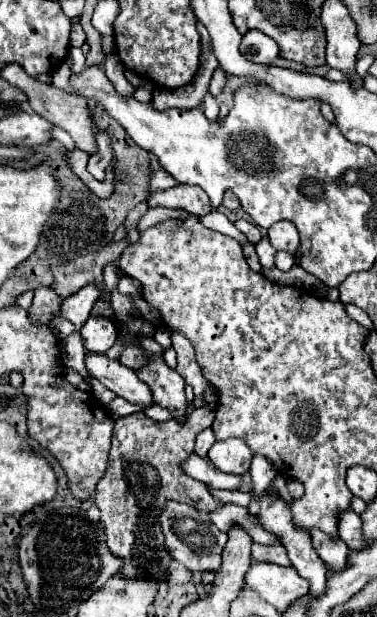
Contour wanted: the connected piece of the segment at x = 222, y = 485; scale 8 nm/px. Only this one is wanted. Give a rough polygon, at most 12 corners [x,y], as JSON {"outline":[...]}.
{"outline":[[189,456],[185,474],[215,490],[235,492],[241,476],[219,472],[209,458]]}

